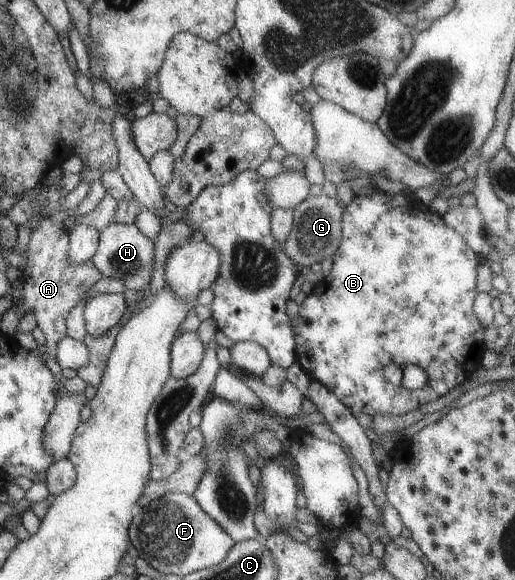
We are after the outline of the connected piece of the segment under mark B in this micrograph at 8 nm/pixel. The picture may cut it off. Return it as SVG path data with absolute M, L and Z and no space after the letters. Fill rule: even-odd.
M376 189L371 194L367 196L354 196L353 200L347 207L344 208L344 212L342 213L342 240L337 248L337 251L335 251L334 255L332 256L333 259L333 266L330 271L330 273L325 276L322 280L318 281L316 284L314 284L314 288L312 289L311 293L307 295L303 303L299 307L299 317L292 321L292 328L293 333L295 333L295 353L297 356L297 362L299 362L299 365L303 367L305 370L305 373L307 375L310 375L312 379L315 379L319 382L321 382L329 391L332 391L353 413L357 416L362 416L362 418L370 418L372 419L375 415L405 415L405 413L410 413L411 411L415 411L418 407L421 407L421 405L425 405L425 403L429 403L429 401L433 401L437 399L438 397L441 397L442 395L445 395L446 393L449 393L451 389L455 389L457 385L463 383L465 379L471 377L475 371L477 371L481 367L481 360L483 357L483 353L485 353L486 346L485 346L485 330L483 325L481 325L481 321L477 319L477 315L475 315L475 312L473 311L473 305L475 298L477 297L477 267L479 263L481 263L481 255L477 255L471 247L469 247L468 243L453 229L453 227L449 227L447 223L445 223L444 217L441 217L439 213L434 212L429 208L429 205L425 205L419 198L417 198L414 193L411 195L405 194L405 193L398 193L395 195L389 195L387 192L383 192L379 189ZM391 363L395 363L395 365L417 365L417 367L421 367L425 373L427 373L427 383L425 383L425 387L422 387L421 389L417 389L417 391L412 389L407 389L406 387L403 387L402 385L399 385L399 387L395 387L395 385L391 385L391 383L387 383L385 381L385 373L383 372L383 369L387 367L387 365L391 365Z

